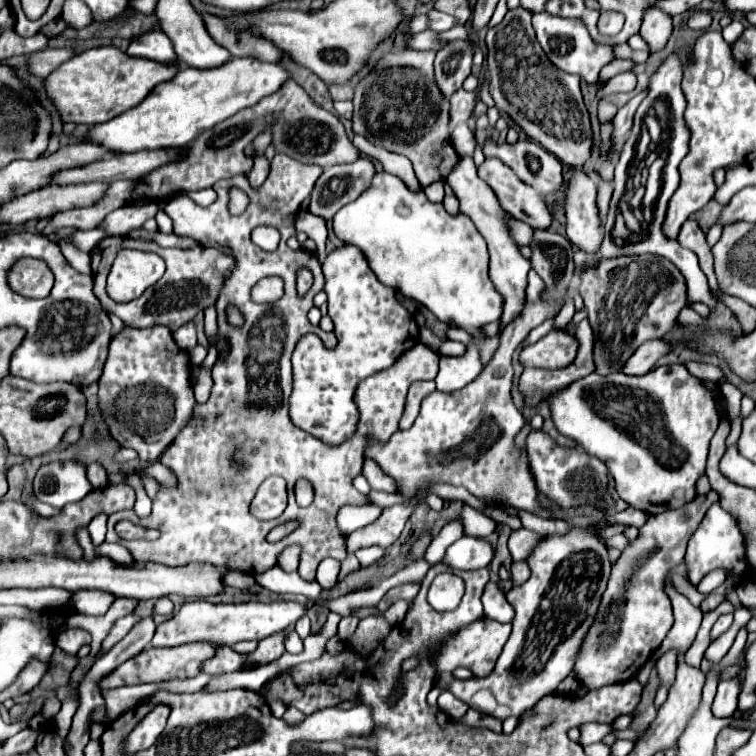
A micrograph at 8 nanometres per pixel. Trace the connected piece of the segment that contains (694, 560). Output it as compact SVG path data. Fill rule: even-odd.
M715 503L705 519L701 521L699 529L693 533L691 541L689 541L689 547L687 547L687 555L685 555L685 561L687 561L687 577L693 581L693 585L697 585L709 571L713 569L727 569L729 575L735 575L735 573L745 573L747 571L747 559L745 559L745 541L743 541L743 535L737 527L737 521L727 515L719 503Z

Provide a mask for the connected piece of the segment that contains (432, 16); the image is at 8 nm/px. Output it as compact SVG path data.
M433 9L433 11L429 11L429 29L437 31L437 33L443 33L443 31L447 31L447 29L455 27L457 23L459 23L459 21L457 21L455 17L451 17L451 15L437 13L435 9Z

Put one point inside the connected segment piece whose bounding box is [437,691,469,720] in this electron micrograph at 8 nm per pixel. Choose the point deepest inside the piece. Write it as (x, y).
(451, 705)

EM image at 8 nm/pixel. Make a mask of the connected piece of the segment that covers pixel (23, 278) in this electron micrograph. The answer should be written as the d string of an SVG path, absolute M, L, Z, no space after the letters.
M21 259L9 273L9 285L25 297L43 299L53 289L53 273L39 259Z

